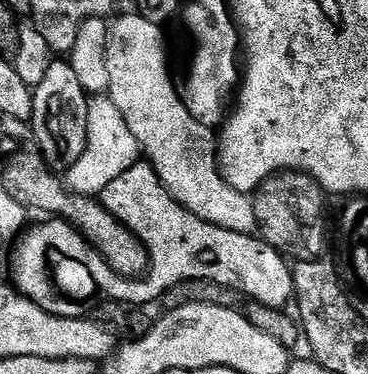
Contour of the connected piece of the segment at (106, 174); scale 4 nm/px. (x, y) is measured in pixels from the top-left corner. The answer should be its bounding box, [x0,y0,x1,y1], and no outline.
[65,97,141,196]

